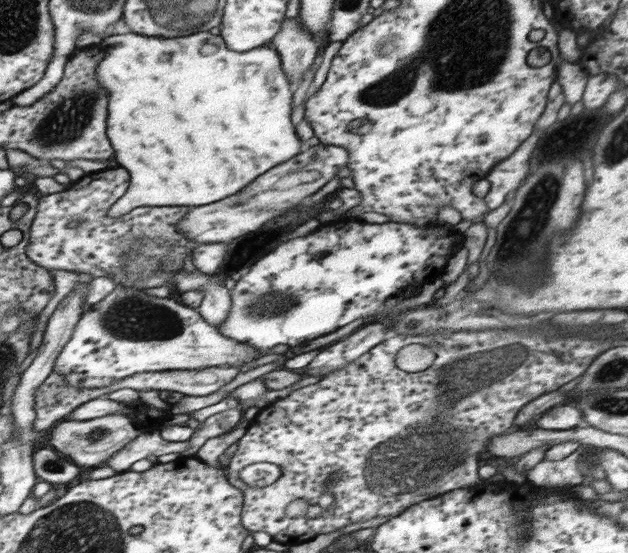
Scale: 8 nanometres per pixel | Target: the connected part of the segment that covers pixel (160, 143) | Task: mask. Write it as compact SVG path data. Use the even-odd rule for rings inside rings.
M209 31L189 34L183 38L147 38L141 34L121 34L111 36L101 44L104 51L102 64L97 66L97 78L111 90L111 142L115 146L118 166L123 166L130 172L130 189L118 202L109 210L109 217L119 218L127 213L133 212L144 206L203 206L217 202L221 198L227 198L231 194L238 194L239 190L247 188L255 182L261 174L274 166L289 161L295 154L303 154L306 143L303 141L303 134L299 134L299 126L295 126L295 81L286 76L282 68L283 54L275 51L275 46L259 46L258 48L245 52L233 51L226 47L224 40L219 35L210 34Z

